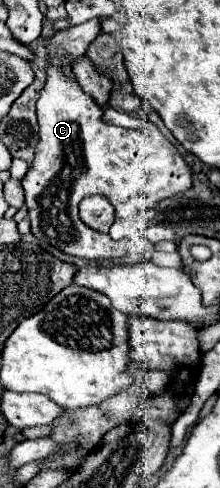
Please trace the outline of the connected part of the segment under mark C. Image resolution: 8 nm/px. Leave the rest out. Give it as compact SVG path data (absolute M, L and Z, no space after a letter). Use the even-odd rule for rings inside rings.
M91 18L91 20L87 20L87 22L83 22L83 24L79 24L79 26L73 26L73 28L69 28L69 30L59 30L51 40L49 40L49 52L51 52L51 68L49 68L49 72L47 72L47 84L45 84L45 88L43 88L43 92L41 92L41 98L37 100L37 124L39 124L39 142L37 142L37 146L35 146L35 158L33 158L33 164L29 166L29 172L25 174L25 180L23 180L23 190L25 190L25 206L27 206L27 212L29 212L29 222L31 222L31 232L33 232L33 236L35 238L39 238L41 242L47 242L49 246L53 244L55 248L59 248L61 252L65 252L65 254L69 254L69 256L77 256L77 258L83 258L83 260L87 261L95 261L101 262L104 260L111 260L113 262L119 263L117 261L122 261L122 257L127 256L132 262L132 264L137 263L139 261L147 261L145 260L145 254L153 248L153 253L155 251L154 245L146 238L145 231L148 227L148 223L156 223L157 220L161 220L161 215L156 213L156 207L161 200L165 200L165 198L171 198L171 196L175 196L175 194L181 194L181 192L187 192L187 190L191 190L193 188L193 178L191 178L191 166L183 160L183 156L179 154L179 150L175 148L175 144L171 144L163 134L161 134L161 130L155 126L155 124L151 124L149 126L149 130L127 130L127 128L121 128L121 126L113 126L113 124L105 124L103 122L103 108L95 102L95 100L91 100L91 96L89 94L85 94L85 92L81 92L81 88L75 84L75 80L71 80L71 82L67 82L67 78L63 76L63 64L65 64L65 60L69 60L69 64L73 64L73 60L77 60L77 58L81 58L85 52L87 52L87 48L89 48L89 42L93 42L97 36L99 36L99 32L101 32L101 18ZM93 194L101 194L101 196L105 196L115 208L115 220L127 220L127 236L125 238L119 238L119 240L115 240L115 238L111 238L111 234L102 234L101 232L97 232L97 230L91 230L89 226L85 226L81 220L79 220L79 216L77 216L77 204L80 201L88 196L93 196Z

